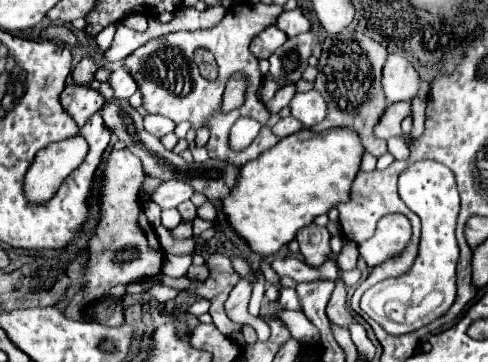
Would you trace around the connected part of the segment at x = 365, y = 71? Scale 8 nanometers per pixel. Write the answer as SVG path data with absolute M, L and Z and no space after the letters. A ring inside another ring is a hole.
M340 32L324 38L322 54L318 60L318 78L314 82L314 88L324 96L328 104L328 114L312 130L324 132L330 128L346 126L358 132L366 152L370 152L376 158L386 154L388 148L384 140L372 134L372 128L378 124L384 108L388 106L380 86L380 72L382 72L382 64L386 62L386 56L388 52L384 46L380 46L378 42L370 40L360 32Z

